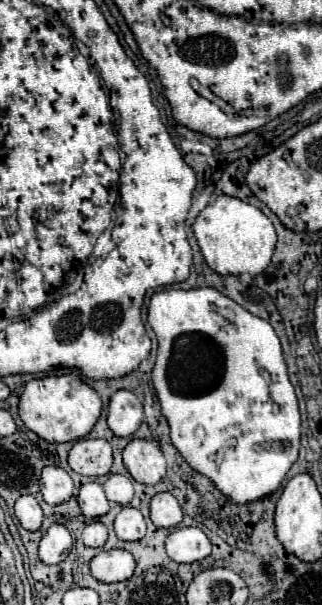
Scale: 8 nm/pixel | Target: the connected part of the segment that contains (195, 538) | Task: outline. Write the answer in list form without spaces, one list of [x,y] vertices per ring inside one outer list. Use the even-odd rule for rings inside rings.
[[[197,526],[175,528],[169,534],[165,546],[167,546],[167,554],[171,560],[185,562],[185,564],[203,560],[211,554],[211,542],[207,534]]]

